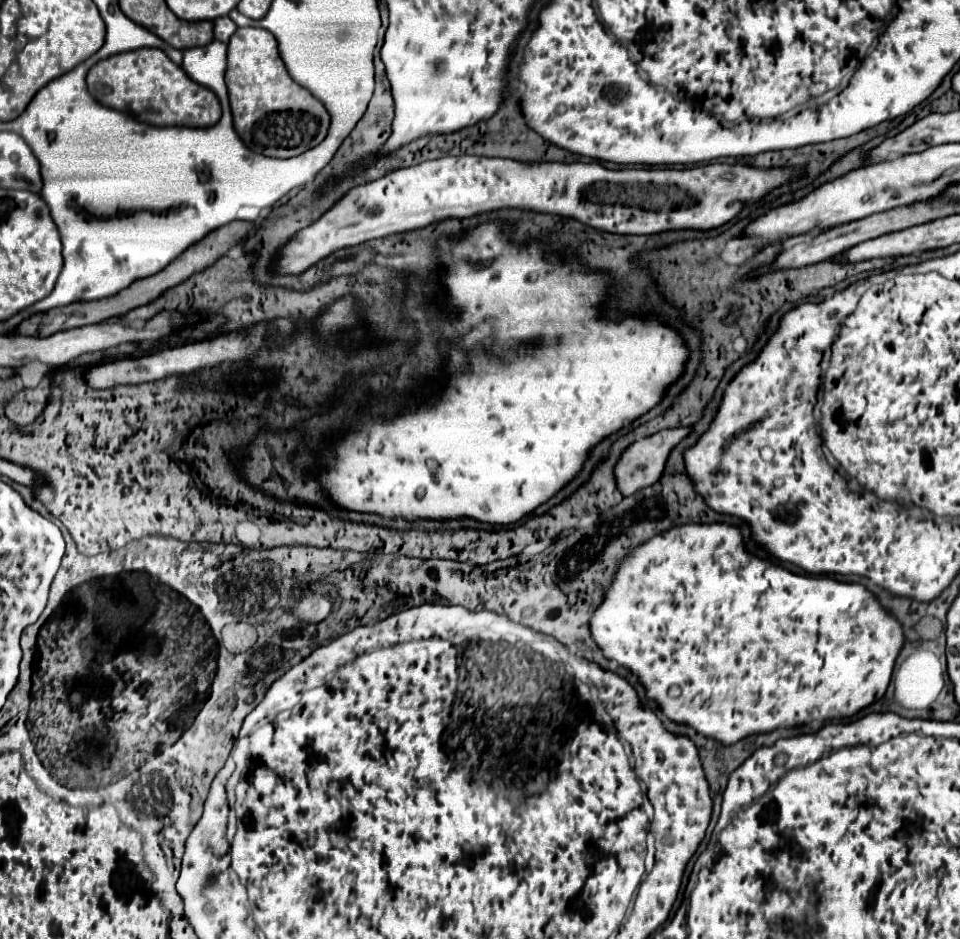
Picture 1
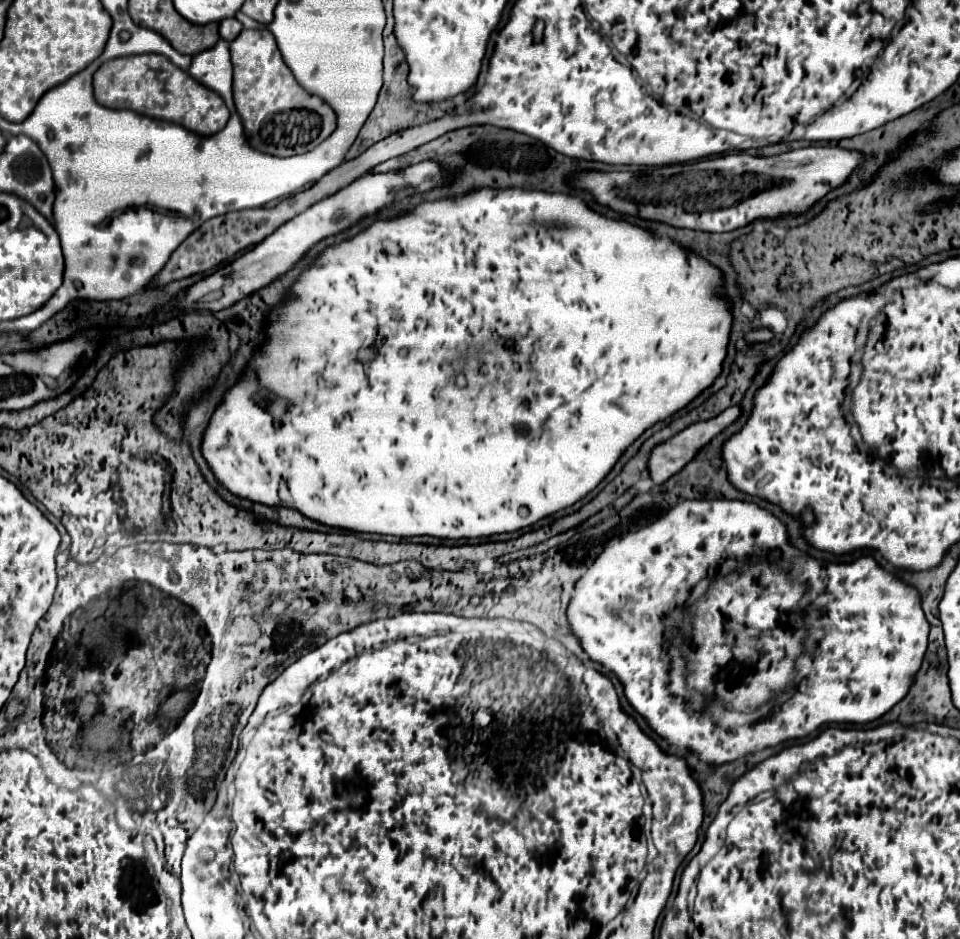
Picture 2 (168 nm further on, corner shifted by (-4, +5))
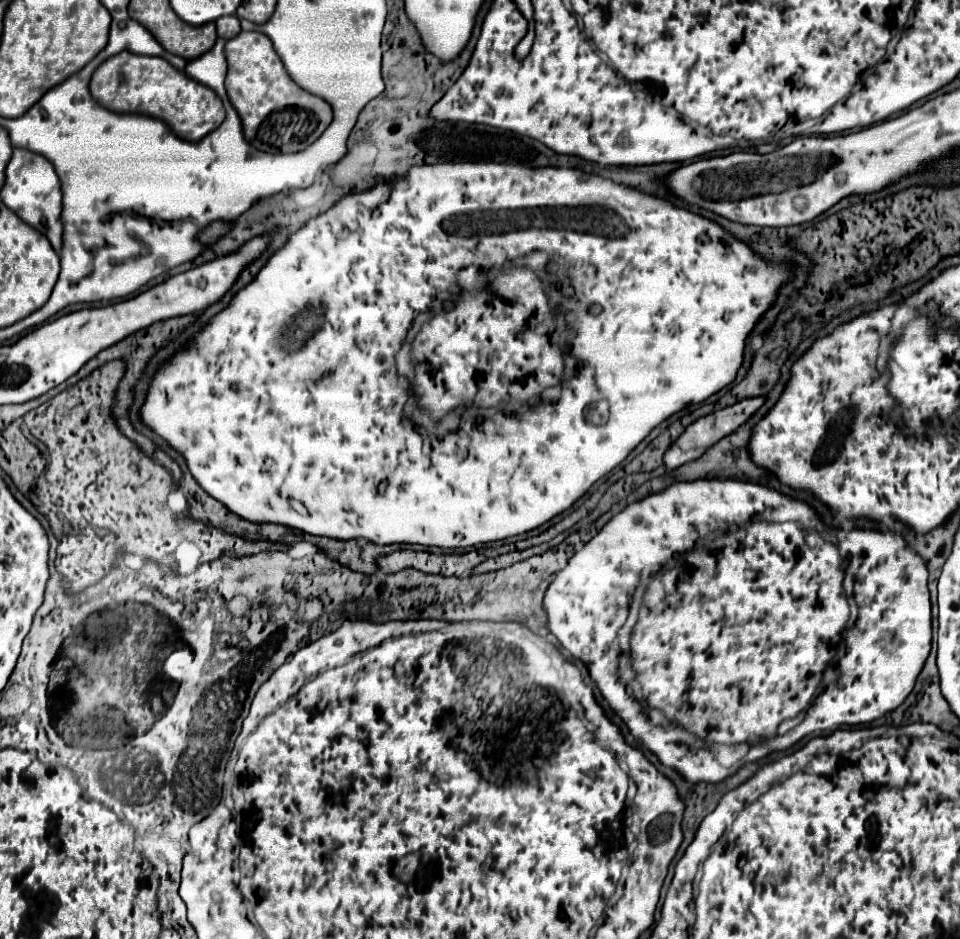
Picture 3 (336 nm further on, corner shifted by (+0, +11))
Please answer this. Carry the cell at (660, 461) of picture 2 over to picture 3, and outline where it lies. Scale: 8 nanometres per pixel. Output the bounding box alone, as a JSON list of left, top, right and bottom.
[663,396,765,470]

